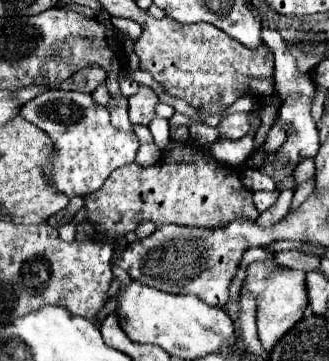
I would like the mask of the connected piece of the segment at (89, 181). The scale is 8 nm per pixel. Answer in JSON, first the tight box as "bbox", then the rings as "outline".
{"bbox":[21,90,139,198],"outline":[[[49,90],[49,92],[29,100],[27,104],[23,104],[21,116],[25,120],[33,122],[35,126],[39,126],[51,138],[51,142],[53,142],[53,156],[43,166],[43,174],[47,178],[47,184],[51,184],[55,190],[59,190],[61,194],[65,194],[69,198],[73,198],[73,196],[87,196],[87,194],[99,190],[103,186],[103,182],[107,180],[107,176],[115,168],[121,168],[121,166],[125,166],[125,164],[135,160],[137,148],[139,148],[137,136],[133,132],[121,132],[121,130],[113,128],[111,122],[109,122],[107,106],[95,102],[89,92]]]}

